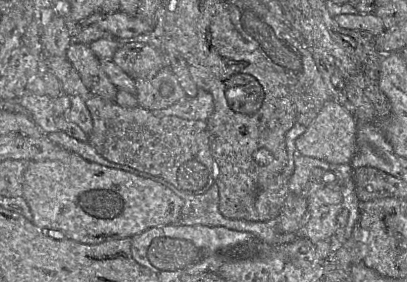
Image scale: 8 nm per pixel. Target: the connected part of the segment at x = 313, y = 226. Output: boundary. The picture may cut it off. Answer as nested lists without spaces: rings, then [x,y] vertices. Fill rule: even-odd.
[[[306,192],[303,197],[307,200],[309,220],[295,233],[297,238],[309,239],[314,244],[321,240],[330,241],[337,230],[337,215],[345,208],[340,204],[329,208],[332,204],[325,203],[322,210],[319,210],[318,200],[312,192]]]

